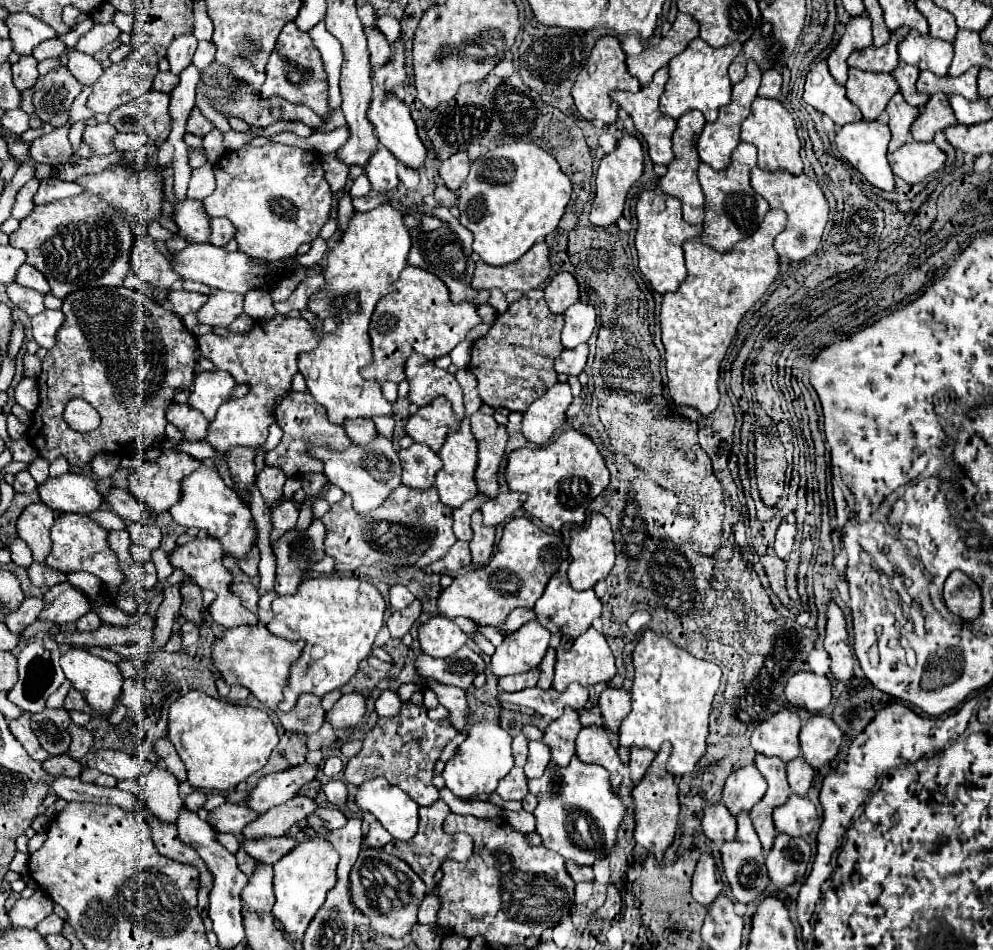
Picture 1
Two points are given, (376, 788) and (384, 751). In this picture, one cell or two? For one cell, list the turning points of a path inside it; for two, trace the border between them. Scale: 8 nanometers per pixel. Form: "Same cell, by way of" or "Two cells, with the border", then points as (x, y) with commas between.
Two cells, with the border (358, 786), (363, 785), (365, 781), (375, 779), (375, 777), (384, 777), (391, 785), (396, 785), (403, 789), (420, 806)

